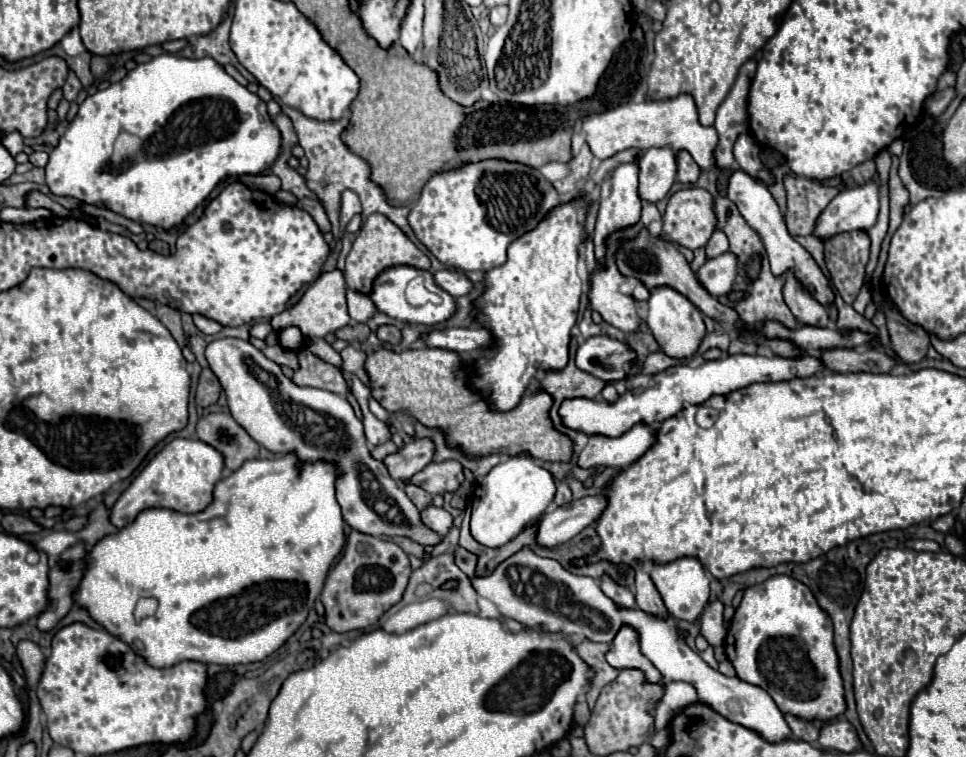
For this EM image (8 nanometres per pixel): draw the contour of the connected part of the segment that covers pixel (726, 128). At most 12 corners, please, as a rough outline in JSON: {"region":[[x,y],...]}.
{"region":[[748,59],[716,113],[716,165],[732,167],[732,145],[748,131],[746,97],[756,73]]}

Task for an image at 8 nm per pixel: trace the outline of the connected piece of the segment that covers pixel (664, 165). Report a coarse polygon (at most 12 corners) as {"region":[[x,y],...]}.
{"region":[[652,147],[638,159],[642,201],[662,201],[676,179],[670,147]]}

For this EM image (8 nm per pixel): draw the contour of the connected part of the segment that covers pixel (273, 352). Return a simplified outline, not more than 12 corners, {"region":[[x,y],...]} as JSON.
{"region":[[250,337],[268,359],[278,365],[298,367],[294,351]]}

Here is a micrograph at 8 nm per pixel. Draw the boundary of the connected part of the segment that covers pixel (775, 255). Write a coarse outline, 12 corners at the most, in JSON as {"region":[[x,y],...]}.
{"region":[[734,171],[728,199],[760,235],[772,273],[824,307],[828,277],[796,243],[766,185]]}

